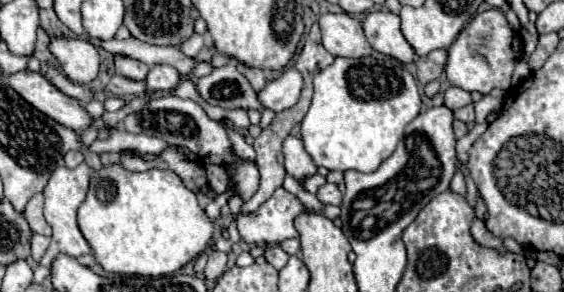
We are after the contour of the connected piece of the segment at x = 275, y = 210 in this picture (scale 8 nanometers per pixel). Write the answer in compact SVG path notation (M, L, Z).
M281 186L281 188L277 188L277 190L273 192L273 196L271 196L265 204L259 206L257 214L249 214L249 216L239 214L239 216L237 216L237 228L239 228L241 238L243 238L245 242L249 242L249 244L283 242L283 240L287 240L287 238L297 238L297 236L299 236L299 232L297 232L295 226L293 226L293 220L295 220L297 216L301 216L301 214L307 214L307 212L313 212L313 210L309 210L297 196L293 196L291 192L287 192L287 190Z

